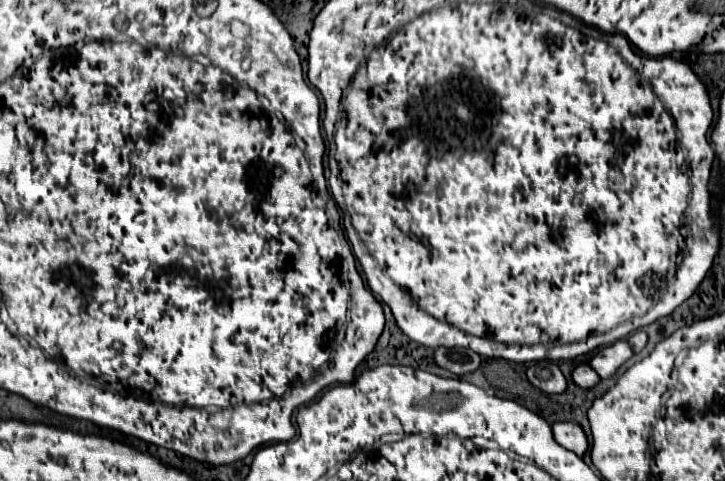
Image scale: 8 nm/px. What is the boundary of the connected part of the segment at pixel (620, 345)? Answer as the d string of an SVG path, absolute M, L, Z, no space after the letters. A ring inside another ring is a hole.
M619 340L603 350L599 350L593 358L591 358L591 366L593 370L601 376L601 378L609 378L617 372L617 368L621 364L625 364L629 358L633 356L633 348L629 346L627 340Z

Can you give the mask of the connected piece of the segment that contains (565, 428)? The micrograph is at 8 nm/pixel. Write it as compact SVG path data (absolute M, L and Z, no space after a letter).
M571 422L553 424L553 436L563 448L575 452L577 456L583 456L587 452L587 448L589 448L587 436L581 430L581 426L577 426L577 424L571 424Z

